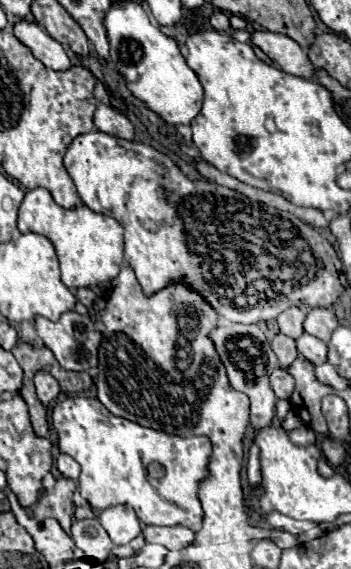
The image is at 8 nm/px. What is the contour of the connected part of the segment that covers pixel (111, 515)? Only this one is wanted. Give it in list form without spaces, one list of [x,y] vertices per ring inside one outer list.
[[[116,505],[100,513],[100,525],[106,529],[114,545],[126,545],[142,533],[142,525],[128,505]]]

